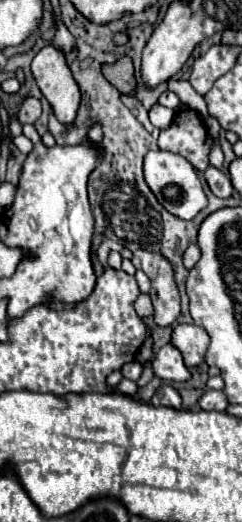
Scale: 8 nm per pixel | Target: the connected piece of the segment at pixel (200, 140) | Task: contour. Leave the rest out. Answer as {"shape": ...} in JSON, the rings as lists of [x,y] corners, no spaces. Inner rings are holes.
{"shape":[[[195,111],[177,113],[173,125],[159,135],[159,147],[183,155],[191,165],[203,171],[209,165],[211,139]]]}

